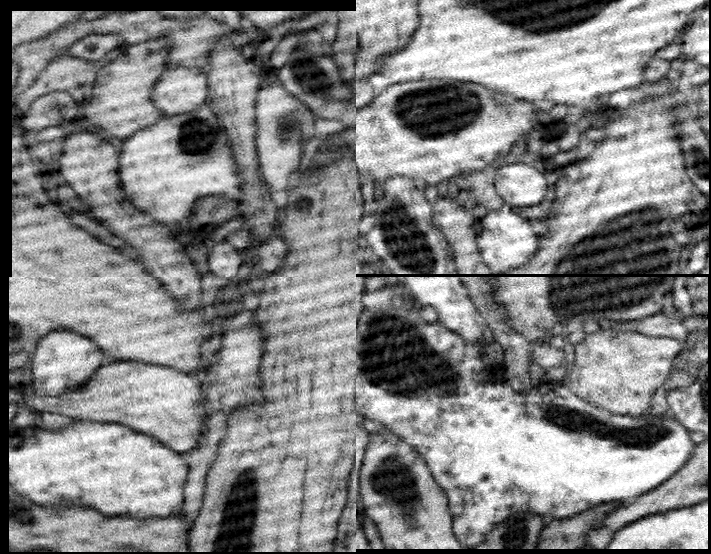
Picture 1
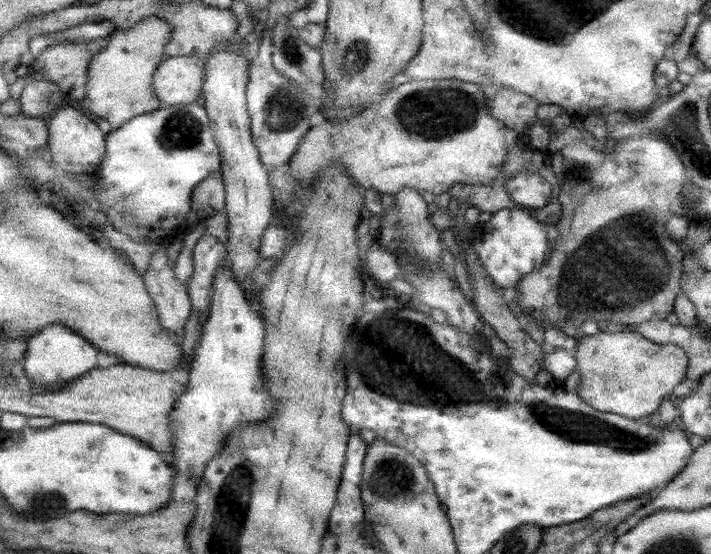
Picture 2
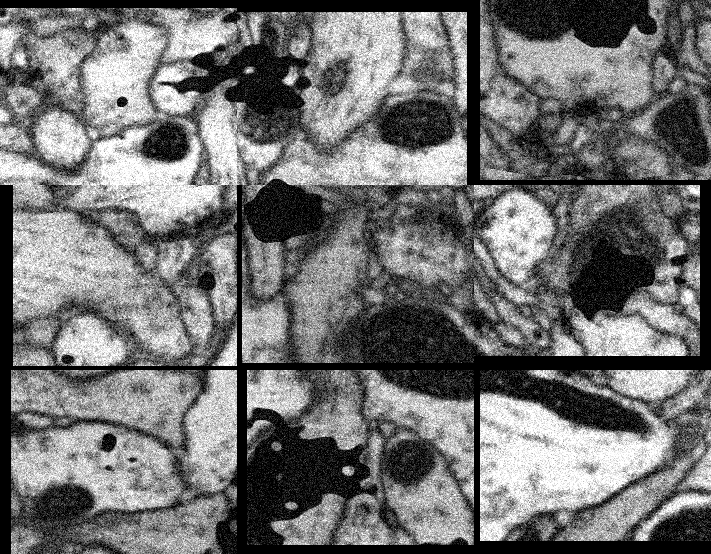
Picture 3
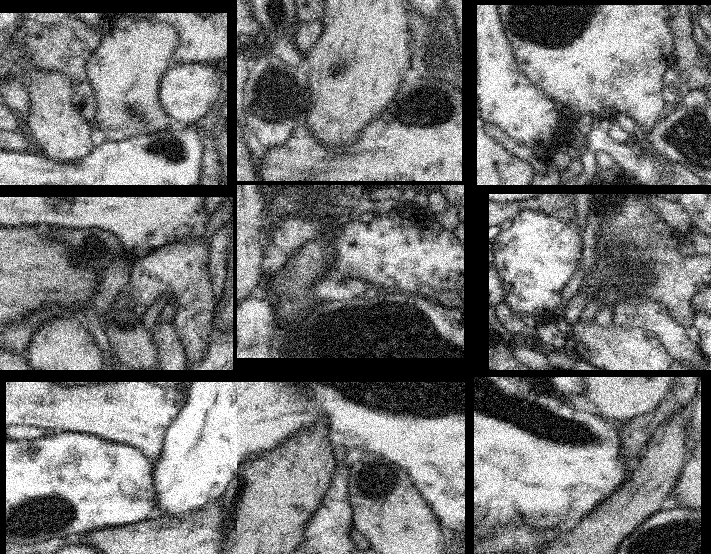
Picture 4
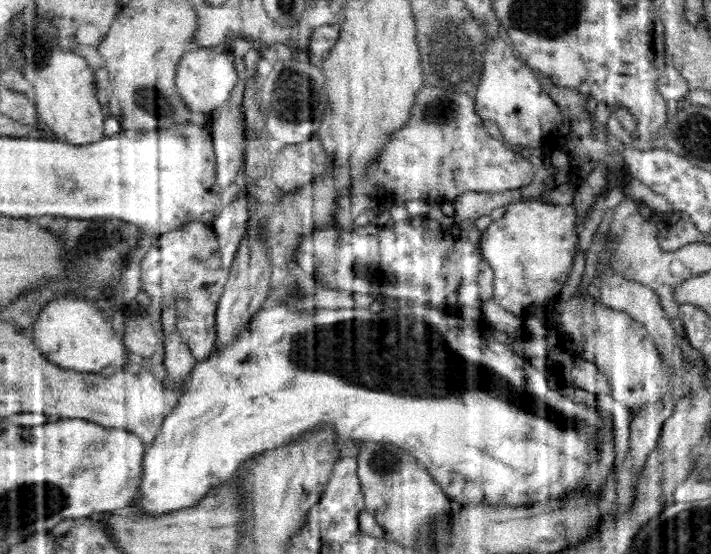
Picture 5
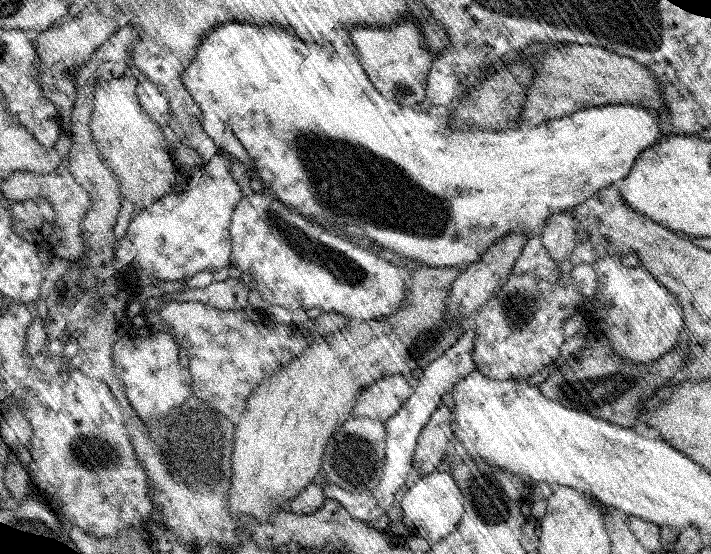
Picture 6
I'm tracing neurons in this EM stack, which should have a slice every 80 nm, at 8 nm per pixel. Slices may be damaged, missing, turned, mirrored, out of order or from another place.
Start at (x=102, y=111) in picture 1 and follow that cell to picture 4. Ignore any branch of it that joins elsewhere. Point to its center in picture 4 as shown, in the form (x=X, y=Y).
(x=127, y=73)

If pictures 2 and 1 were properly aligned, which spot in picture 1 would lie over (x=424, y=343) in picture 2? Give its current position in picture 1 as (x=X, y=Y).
(x=421, y=337)

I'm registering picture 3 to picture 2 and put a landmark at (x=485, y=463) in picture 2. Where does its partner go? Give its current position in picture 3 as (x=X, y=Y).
(x=503, y=449)

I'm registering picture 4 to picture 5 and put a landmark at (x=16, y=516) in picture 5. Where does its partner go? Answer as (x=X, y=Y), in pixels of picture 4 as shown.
(x=22, y=528)

